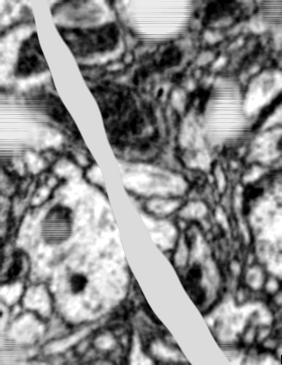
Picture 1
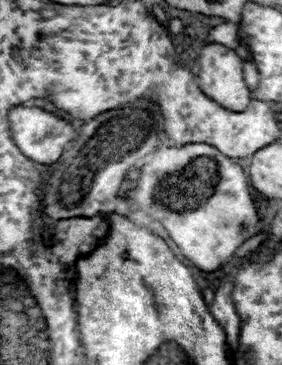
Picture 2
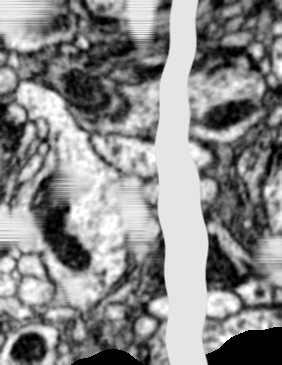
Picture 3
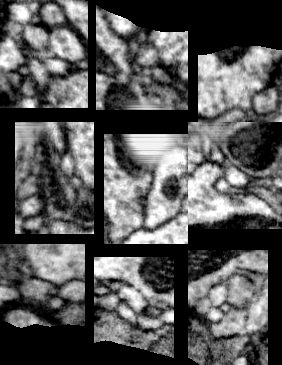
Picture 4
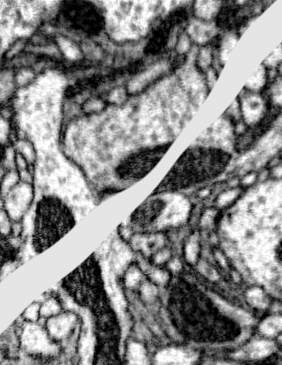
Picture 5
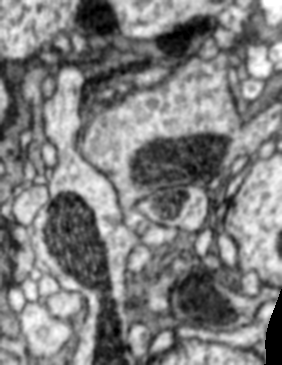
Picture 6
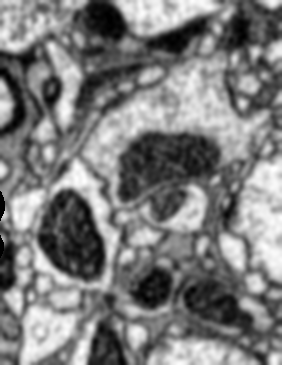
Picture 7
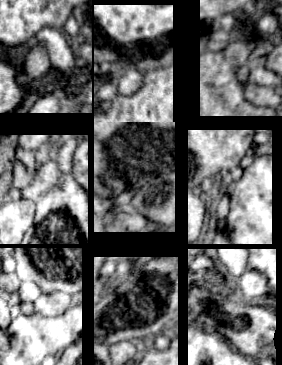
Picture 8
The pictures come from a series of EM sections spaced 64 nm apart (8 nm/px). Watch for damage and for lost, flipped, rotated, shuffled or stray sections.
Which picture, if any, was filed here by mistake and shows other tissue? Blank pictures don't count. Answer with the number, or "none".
2

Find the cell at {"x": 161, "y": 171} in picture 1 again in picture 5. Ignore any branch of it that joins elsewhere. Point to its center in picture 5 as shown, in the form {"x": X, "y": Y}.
{"x": 163, "y": 210}

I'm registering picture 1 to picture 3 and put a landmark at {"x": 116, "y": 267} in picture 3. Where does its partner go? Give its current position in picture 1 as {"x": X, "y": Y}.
{"x": 114, "y": 296}

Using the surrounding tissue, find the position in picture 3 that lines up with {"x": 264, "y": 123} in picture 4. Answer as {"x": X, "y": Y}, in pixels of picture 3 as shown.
{"x": 237, "y": 265}

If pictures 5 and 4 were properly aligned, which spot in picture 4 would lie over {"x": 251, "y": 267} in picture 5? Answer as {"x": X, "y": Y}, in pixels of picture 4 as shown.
{"x": 235, "y": 94}

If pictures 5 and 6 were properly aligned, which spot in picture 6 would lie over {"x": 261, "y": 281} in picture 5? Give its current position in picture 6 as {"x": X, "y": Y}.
{"x": 256, "y": 268}

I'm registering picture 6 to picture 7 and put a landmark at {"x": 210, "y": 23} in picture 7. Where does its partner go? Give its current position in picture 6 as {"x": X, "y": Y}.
{"x": 210, "y": 25}

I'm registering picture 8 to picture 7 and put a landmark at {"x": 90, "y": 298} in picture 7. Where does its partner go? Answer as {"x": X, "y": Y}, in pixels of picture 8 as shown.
{"x": 74, "y": 305}

